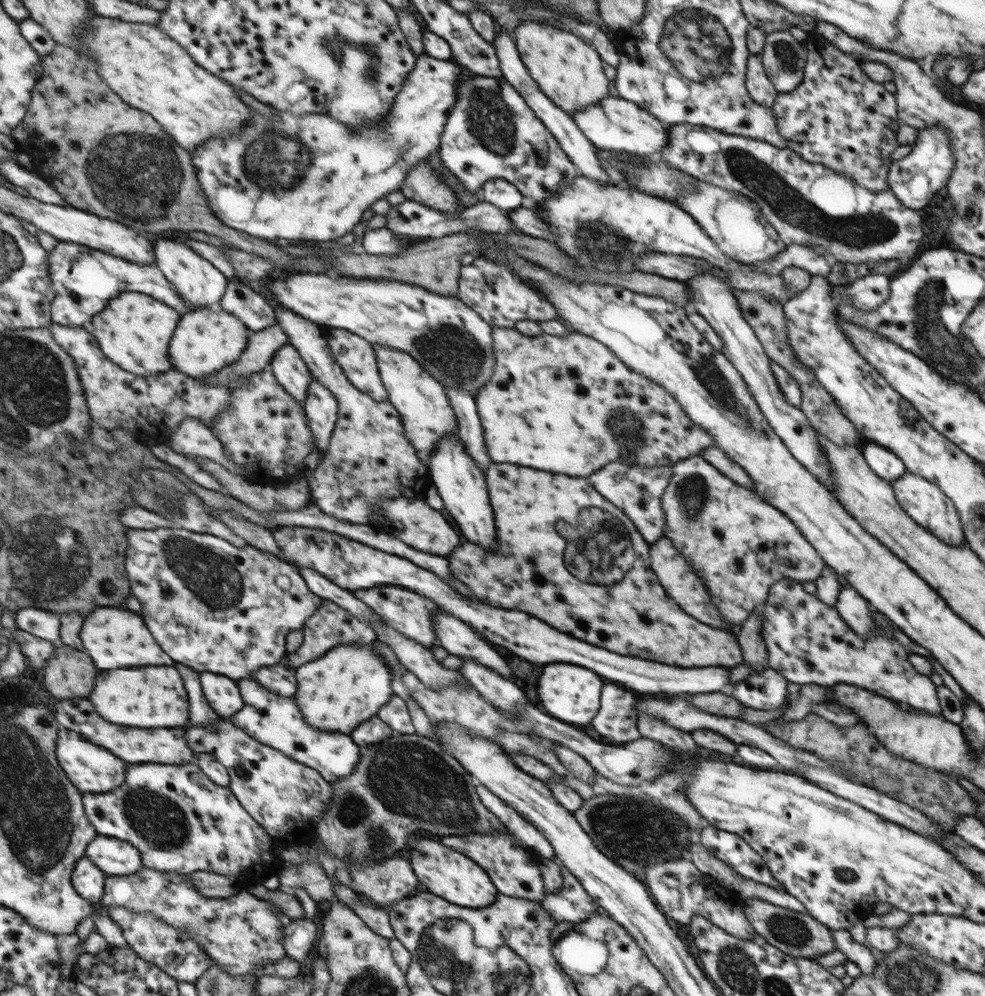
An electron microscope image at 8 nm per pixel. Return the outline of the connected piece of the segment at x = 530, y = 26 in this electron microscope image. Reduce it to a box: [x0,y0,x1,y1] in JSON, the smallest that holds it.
[513,21,609,114]

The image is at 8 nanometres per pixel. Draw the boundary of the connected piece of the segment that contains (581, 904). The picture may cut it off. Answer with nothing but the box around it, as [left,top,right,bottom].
[538,860,596,923]

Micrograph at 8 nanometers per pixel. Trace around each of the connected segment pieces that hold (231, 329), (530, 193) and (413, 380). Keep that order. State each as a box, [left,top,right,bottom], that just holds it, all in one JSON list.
[[171,305,252,378],[436,75,578,203],[372,343,458,466]]

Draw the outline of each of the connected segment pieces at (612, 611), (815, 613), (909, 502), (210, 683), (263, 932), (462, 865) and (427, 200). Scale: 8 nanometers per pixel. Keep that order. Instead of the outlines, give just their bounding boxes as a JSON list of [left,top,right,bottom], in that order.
[[446,464,742,668],[760,577,941,714],[889,470,963,545],[200,673,246,719],[100,866,289,977],[403,838,498,909],[399,159,459,213]]

